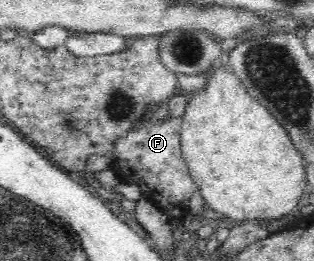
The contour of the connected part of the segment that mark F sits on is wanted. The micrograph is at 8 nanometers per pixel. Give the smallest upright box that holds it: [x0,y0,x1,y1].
[112,114,197,229]

